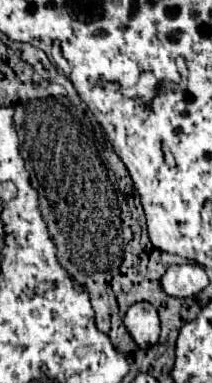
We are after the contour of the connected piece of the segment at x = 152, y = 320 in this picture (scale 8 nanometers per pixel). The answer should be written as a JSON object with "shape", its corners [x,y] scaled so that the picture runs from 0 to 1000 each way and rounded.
{"shape":[[[637,791],[580,828],[580,849],[656,911],[703,911],[750,885],[750,828],[712,791]]]}

